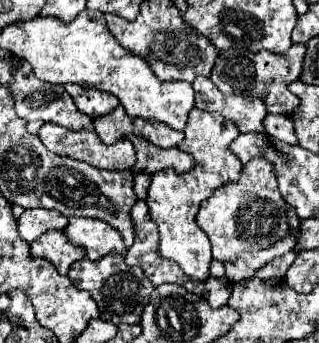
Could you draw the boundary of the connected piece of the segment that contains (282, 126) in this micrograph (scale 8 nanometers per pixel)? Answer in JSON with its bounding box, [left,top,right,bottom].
[263,115,297,145]

